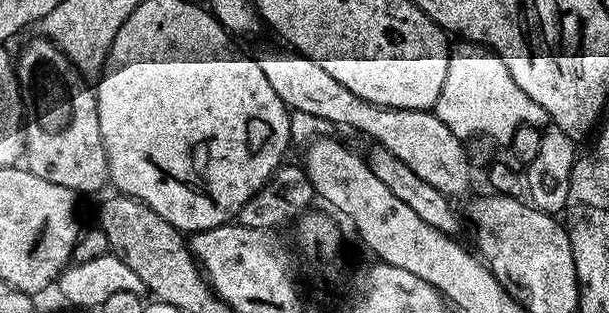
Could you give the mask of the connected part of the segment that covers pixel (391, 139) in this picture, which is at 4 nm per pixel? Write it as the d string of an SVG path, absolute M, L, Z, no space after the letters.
M288 53L289 55L260 56L259 62L271 89L290 111L311 113L331 121L334 125L346 123L353 131L362 131L376 146L391 152L399 161L409 166L412 173L433 185L448 197L461 195L469 187L469 155L465 152L466 144L432 110L416 111L415 109L395 109L380 107L339 85L327 69L315 65L306 55Z

